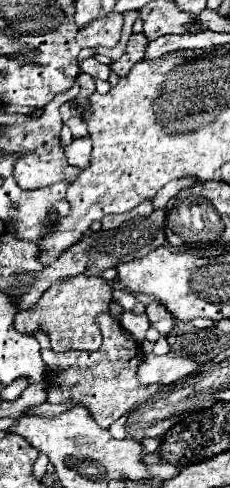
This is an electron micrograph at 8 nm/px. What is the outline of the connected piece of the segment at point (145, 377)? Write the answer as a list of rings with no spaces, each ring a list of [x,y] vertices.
[[[146,354],[140,364],[138,378],[144,384],[172,384],[192,372],[196,372],[196,360],[192,356],[154,356]]]

